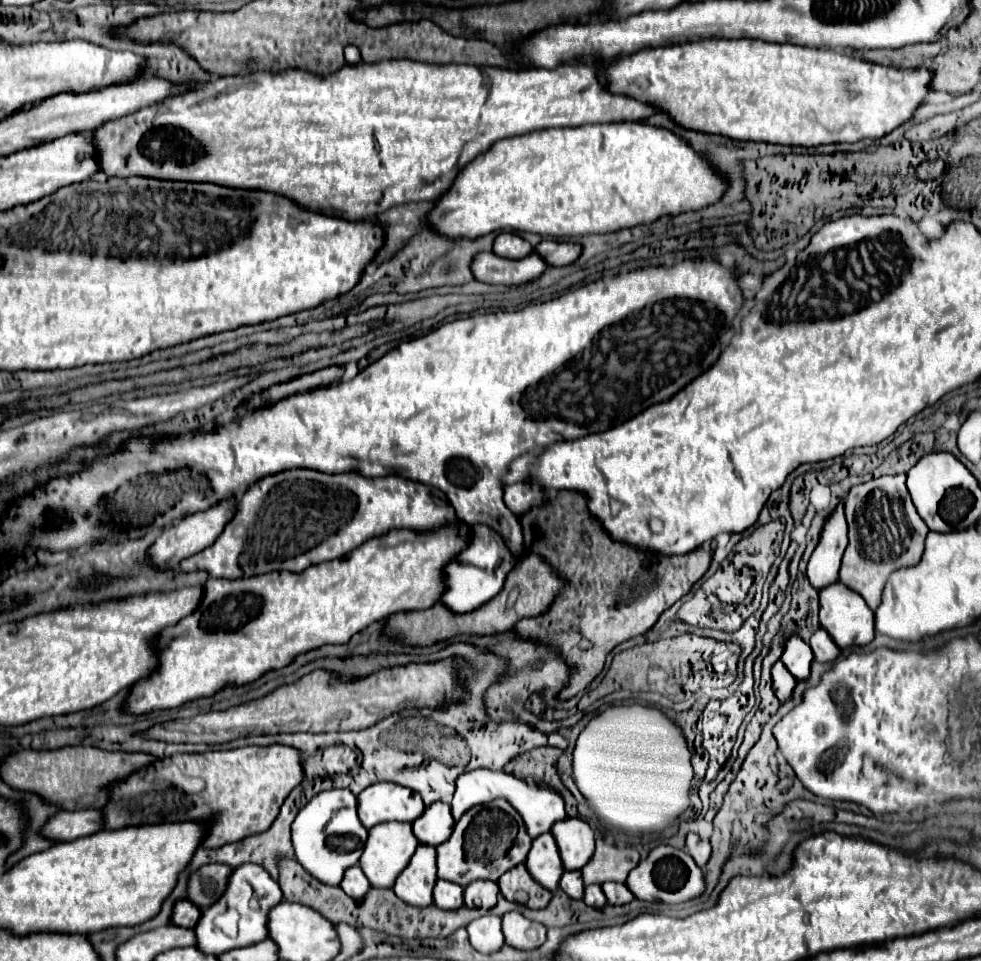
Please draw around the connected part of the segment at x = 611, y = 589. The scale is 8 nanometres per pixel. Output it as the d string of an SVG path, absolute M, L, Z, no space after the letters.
M566 490L550 492L550 498L542 506L532 508L528 514L520 516L520 526L524 534L524 554L534 552L542 556L552 566L552 570L564 578L564 588L560 590L560 596L554 598L554 602L544 614L540 614L538 618L520 620L514 626L514 632L520 640L532 640L550 648L558 648L560 658L572 668L570 682L566 688L560 690L558 700L570 700L578 692L582 692L602 672L606 654L614 646L650 630L658 620L658 616L674 602L678 602L684 594L688 594L694 582L702 578L702 574L710 566L712 556L702 548L684 556L656 556L638 552L624 544L616 544L588 514L586 498L578 492L566 492Z

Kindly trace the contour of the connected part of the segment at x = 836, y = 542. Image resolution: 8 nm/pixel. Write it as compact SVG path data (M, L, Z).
M840 502L834 512L826 518L820 532L820 542L808 560L808 580L816 590L838 582L840 560L846 550L846 518L844 502Z

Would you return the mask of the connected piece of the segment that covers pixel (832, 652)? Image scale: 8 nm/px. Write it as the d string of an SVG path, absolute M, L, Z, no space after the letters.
M818 628L812 638L810 638L810 648L814 650L814 656L818 662L832 662L838 658L840 650L834 644L834 640L830 638L830 634L824 628Z

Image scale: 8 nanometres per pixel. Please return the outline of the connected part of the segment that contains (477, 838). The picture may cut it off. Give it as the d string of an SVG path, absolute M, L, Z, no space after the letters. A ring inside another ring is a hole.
M494 804L474 806L470 808L454 826L452 836L436 848L438 852L438 878L450 880L466 888L474 880L492 880L496 882L506 870L514 868L520 862L526 862L526 854L530 850L532 838L518 826L522 822L520 814L514 810L502 810ZM492 858L492 878L484 876L484 866L490 864Z

